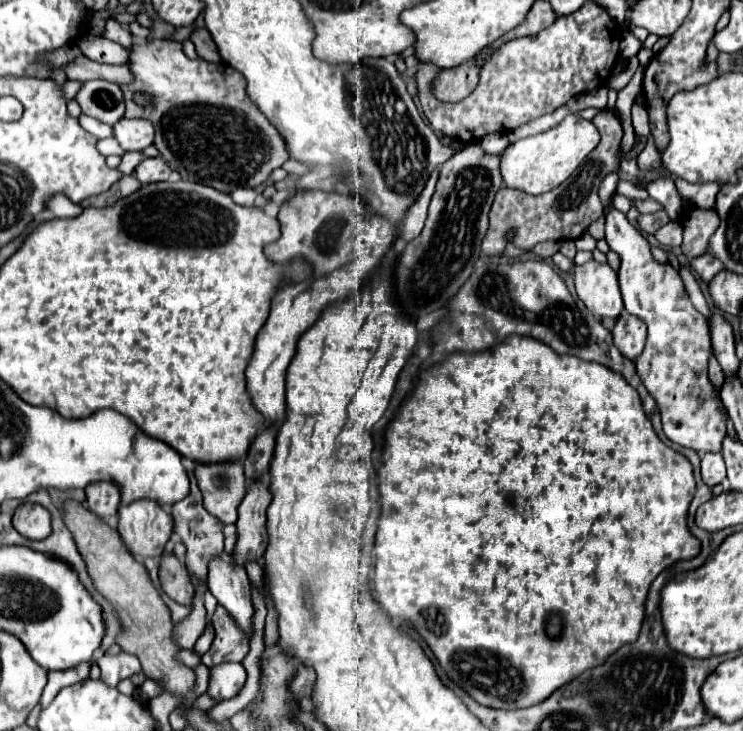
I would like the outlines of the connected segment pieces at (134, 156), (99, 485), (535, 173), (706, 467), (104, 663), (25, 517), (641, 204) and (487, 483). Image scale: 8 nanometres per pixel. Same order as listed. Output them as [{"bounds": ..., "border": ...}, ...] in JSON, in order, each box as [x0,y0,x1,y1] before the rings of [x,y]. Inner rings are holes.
[{"bounds":[117,152,143,176],"border":[[[127,152],[127,154],[123,154],[123,160],[121,160],[121,164],[119,164],[117,170],[119,170],[123,176],[129,176],[129,174],[135,172],[137,164],[141,162],[141,158],[143,158],[141,152]]]},{"bounds":[85,482,121,516],"border":[[[93,482],[85,488],[87,492],[87,508],[95,512],[97,516],[109,516],[119,510],[121,504],[121,492],[119,486],[113,482]]]},{"bounds":[501,114,599,194],"border":[[[569,114],[565,120],[537,136],[521,138],[505,148],[501,154],[501,176],[503,184],[513,190],[521,190],[527,194],[543,194],[557,188],[561,182],[569,178],[569,174],[583,162],[583,158],[599,144],[599,132],[593,122],[583,120],[581,116]]]},{"bounds":[701,454,725,486],"border":[[[705,454],[701,458],[701,478],[707,486],[715,486],[725,480],[725,462],[721,454]]]},{"bounds":[97,652,141,688],"border":[[[121,652],[119,656],[105,654],[103,658],[99,658],[97,664],[101,668],[101,680],[111,688],[117,688],[117,684],[121,680],[125,680],[125,678],[129,678],[141,670],[139,660],[127,652]]]},{"bounds":[13,502,51,540],"border":[[[25,502],[15,510],[13,526],[19,534],[31,540],[43,540],[51,534],[51,514],[41,504]]]},{"bounds":[631,198,661,214],"border":[[[652,198],[646,200],[631,200],[631,204],[633,204],[641,214],[653,214],[657,212],[657,210],[661,210],[659,203]]]},{"bounds":[373,334,701,710],"border":[[[511,334],[503,342],[499,342],[497,346],[493,346],[489,350],[481,350],[481,352],[453,352],[443,362],[423,370],[417,376],[417,384],[415,384],[413,392],[405,398],[405,402],[399,406],[393,420],[385,428],[377,478],[379,478],[379,492],[381,492],[381,516],[379,516],[377,534],[375,534],[375,576],[373,576],[373,588],[375,588],[377,600],[381,602],[381,606],[393,618],[411,620],[415,630],[425,638],[425,642],[435,652],[435,656],[437,656],[439,664],[443,666],[443,670],[447,672],[447,676],[457,686],[467,690],[479,704],[491,706],[491,708],[513,710],[513,708],[519,708],[519,706],[533,706],[535,702],[543,702],[543,698],[547,698],[547,694],[551,694],[553,690],[557,690],[559,686],[569,682],[571,678],[579,676],[583,670],[601,664],[623,642],[633,642],[637,638],[637,634],[639,634],[639,626],[641,626],[641,620],[643,620],[643,602],[645,602],[645,594],[647,594],[649,584],[667,566],[675,564],[677,560],[689,560],[689,558],[697,556],[699,548],[701,548],[699,540],[695,536],[691,536],[691,532],[687,530],[687,508],[689,508],[689,502],[691,502],[691,498],[695,494],[695,480],[693,480],[691,462],[683,454],[675,452],[673,448],[665,446],[659,440],[659,436],[655,434],[655,430],[651,426],[651,420],[643,412],[639,394],[623,380],[621,374],[613,372],[611,368],[599,366],[597,362],[583,362],[583,360],[579,360],[575,356],[569,356],[569,354],[557,354],[545,342],[529,338],[529,336]]]}]

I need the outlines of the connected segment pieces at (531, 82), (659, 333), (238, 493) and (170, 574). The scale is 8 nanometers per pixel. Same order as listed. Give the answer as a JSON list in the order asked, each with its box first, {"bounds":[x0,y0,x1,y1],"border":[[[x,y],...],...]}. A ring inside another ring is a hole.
[{"bounds":[417,2,621,144],"border":[[[585,2],[573,14],[559,16],[549,28],[541,30],[537,36],[515,38],[491,50],[481,64],[477,88],[459,102],[441,102],[433,96],[433,82],[441,70],[431,62],[421,62],[417,70],[417,90],[419,90],[423,112],[437,134],[443,134],[447,138],[453,138],[465,144],[481,142],[483,136],[493,132],[511,132],[533,118],[539,118],[543,114],[557,110],[573,96],[593,90],[601,82],[603,74],[611,74],[611,64],[615,64],[619,56],[619,38],[621,36],[619,36],[619,28],[615,20],[601,6],[593,2]]]},{"bounds":[605,208,727,452],"border":[[[609,208],[609,212],[605,214],[605,240],[609,248],[621,256],[619,286],[621,286],[625,310],[647,324],[647,344],[643,354],[637,358],[635,366],[643,386],[657,402],[665,436],[671,442],[697,452],[721,452],[721,442],[727,434],[725,420],[723,420],[725,410],[723,404],[719,402],[719,392],[709,384],[707,378],[707,360],[711,356],[711,336],[709,336],[707,320],[693,308],[685,292],[683,280],[675,272],[675,268],[671,264],[659,264],[653,260],[645,236],[633,224],[629,224],[625,214],[619,212],[617,208]]]},{"bounds":[195,460,247,524],"border":[[[239,460],[197,464],[195,478],[203,492],[203,504],[223,524],[237,522],[237,508],[247,492],[243,464]]]},{"bounds":[159,554,195,608],"border":[[[163,554],[161,568],[159,568],[159,580],[163,592],[173,598],[175,602],[191,608],[195,586],[191,582],[191,576],[187,574],[185,564],[181,564],[173,554]]]}]

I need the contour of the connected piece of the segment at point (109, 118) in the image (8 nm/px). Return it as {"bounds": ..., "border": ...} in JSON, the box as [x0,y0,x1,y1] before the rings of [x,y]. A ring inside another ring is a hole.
{"bounds":[75,80,123,124],"border":[[[87,80],[75,96],[83,114],[105,124],[115,124],[123,118],[123,94],[117,84],[107,80]]]}

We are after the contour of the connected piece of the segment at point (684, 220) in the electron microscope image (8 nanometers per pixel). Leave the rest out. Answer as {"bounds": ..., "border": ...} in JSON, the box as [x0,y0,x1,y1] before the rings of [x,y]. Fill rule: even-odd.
{"bounds":[679,206,719,260],"border":[[[691,206],[679,216],[679,224],[683,226],[681,250],[691,260],[707,252],[707,242],[719,226],[719,214],[715,208]]]}

